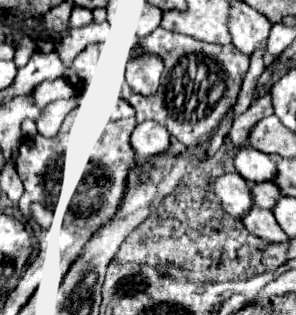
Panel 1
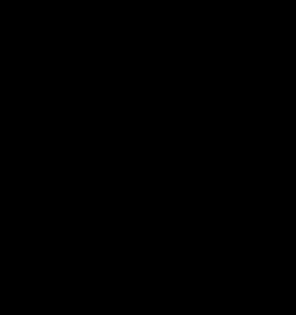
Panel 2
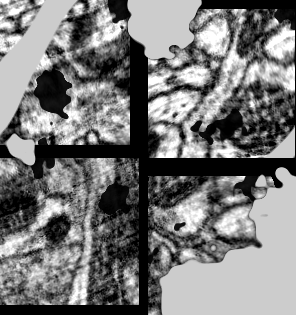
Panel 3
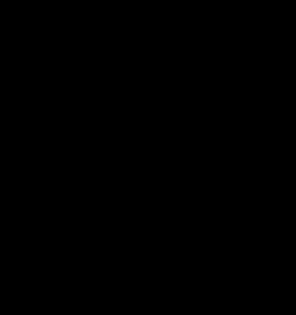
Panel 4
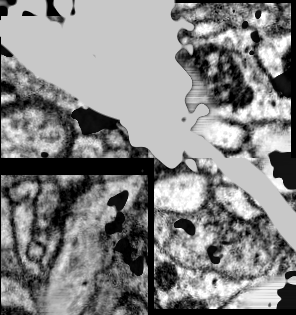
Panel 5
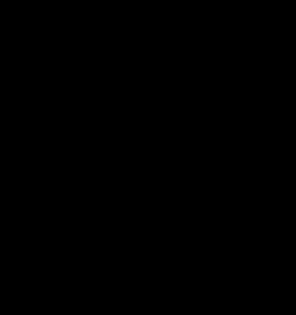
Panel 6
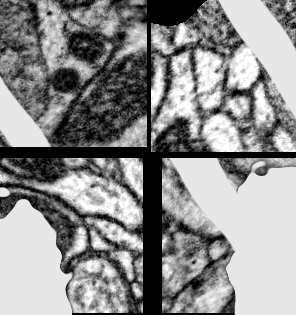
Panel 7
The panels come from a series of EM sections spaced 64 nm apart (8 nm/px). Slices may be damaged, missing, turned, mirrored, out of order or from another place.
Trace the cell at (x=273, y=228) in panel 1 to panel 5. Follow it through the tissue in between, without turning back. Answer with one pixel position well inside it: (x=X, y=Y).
(x=235, y=198)

